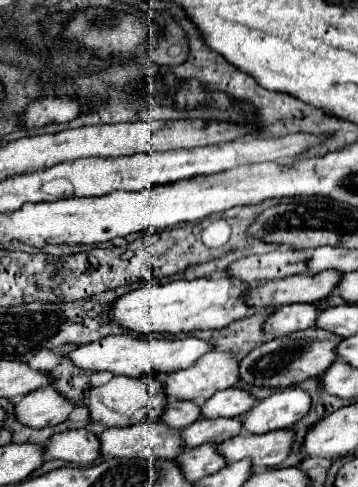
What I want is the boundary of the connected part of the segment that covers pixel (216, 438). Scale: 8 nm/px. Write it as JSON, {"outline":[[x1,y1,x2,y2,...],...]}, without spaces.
{"outline":[[217,418,217,420,197,420,191,426,187,426,181,434,181,440,185,444,185,448,195,448,199,444,211,442,211,444,221,444,233,436,237,436,241,432,243,424,241,418,233,418,233,420,225,420,225,418]]}

